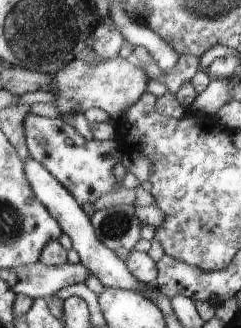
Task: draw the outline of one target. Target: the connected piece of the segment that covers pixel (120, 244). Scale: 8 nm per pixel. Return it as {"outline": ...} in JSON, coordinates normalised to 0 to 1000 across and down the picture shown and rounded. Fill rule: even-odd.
{"outline":[[[481,625],[481,631],[398,643],[378,671],[398,726],[440,756],[560,762],[581,735],[585,677],[568,668],[556,625]]]}

